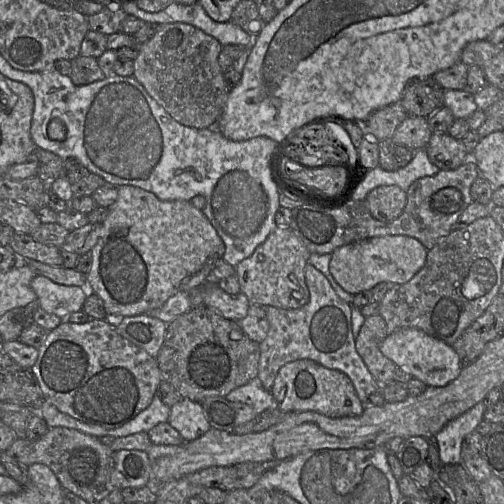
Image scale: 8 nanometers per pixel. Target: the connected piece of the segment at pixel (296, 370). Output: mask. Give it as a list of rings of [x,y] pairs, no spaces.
[[[309,359],[285,364],[277,374],[271,394],[275,399],[275,406],[284,413],[315,411],[331,418],[338,418],[359,416],[364,410],[364,404],[358,398],[346,374],[328,369]]]

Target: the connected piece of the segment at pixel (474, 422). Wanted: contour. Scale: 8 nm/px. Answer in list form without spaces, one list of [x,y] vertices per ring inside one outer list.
[[[484,399],[451,420],[435,435],[442,464],[462,463],[462,441],[467,434],[476,430],[484,419],[486,409],[487,402]]]

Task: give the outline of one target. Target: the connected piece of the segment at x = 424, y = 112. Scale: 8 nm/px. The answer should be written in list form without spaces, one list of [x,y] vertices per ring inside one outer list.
[[[434,78],[411,79],[400,102],[408,116],[429,118],[444,106],[444,89]]]

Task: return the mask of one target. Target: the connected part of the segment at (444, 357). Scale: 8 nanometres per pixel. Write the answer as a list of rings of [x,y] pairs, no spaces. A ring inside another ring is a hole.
[[[402,328],[388,334],[380,343],[379,349],[384,356],[427,386],[446,386],[462,370],[461,359],[451,345],[432,338],[417,328]]]

